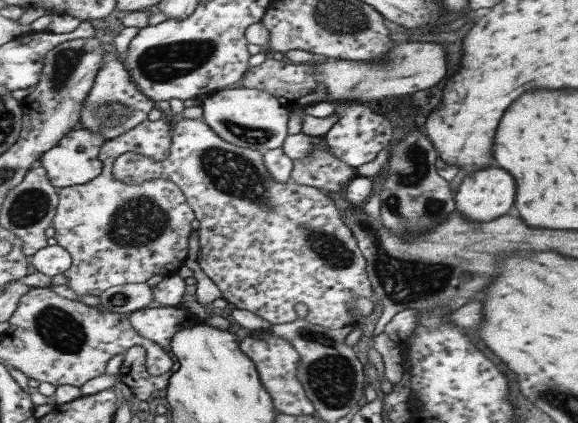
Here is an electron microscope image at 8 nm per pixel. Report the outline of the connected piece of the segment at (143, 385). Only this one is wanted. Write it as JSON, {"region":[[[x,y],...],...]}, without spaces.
{"region":[[[125,361],[123,369],[121,369],[121,381],[125,383],[132,391],[136,401],[149,399],[155,391],[165,389],[169,385],[170,377],[174,374],[175,369],[164,373],[163,375],[156,376],[149,373],[146,364],[137,365],[137,361],[131,363]]]}

